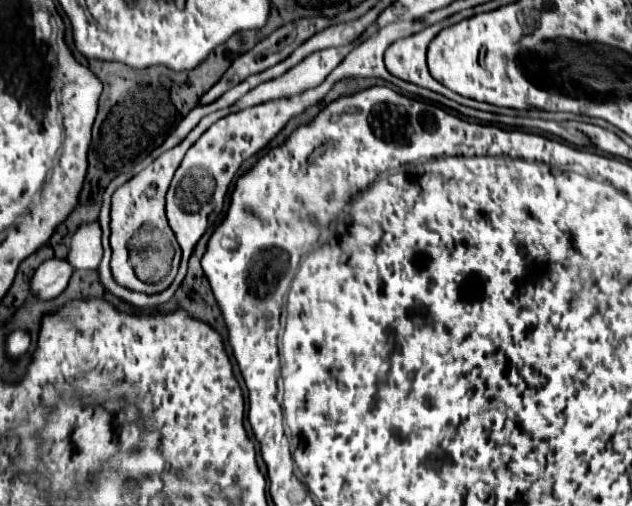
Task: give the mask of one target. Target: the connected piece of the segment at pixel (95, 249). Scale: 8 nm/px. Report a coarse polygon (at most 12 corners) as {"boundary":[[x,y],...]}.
{"boundary":[[86,223],[66,257],[74,269],[96,269],[102,259],[100,225]]}

